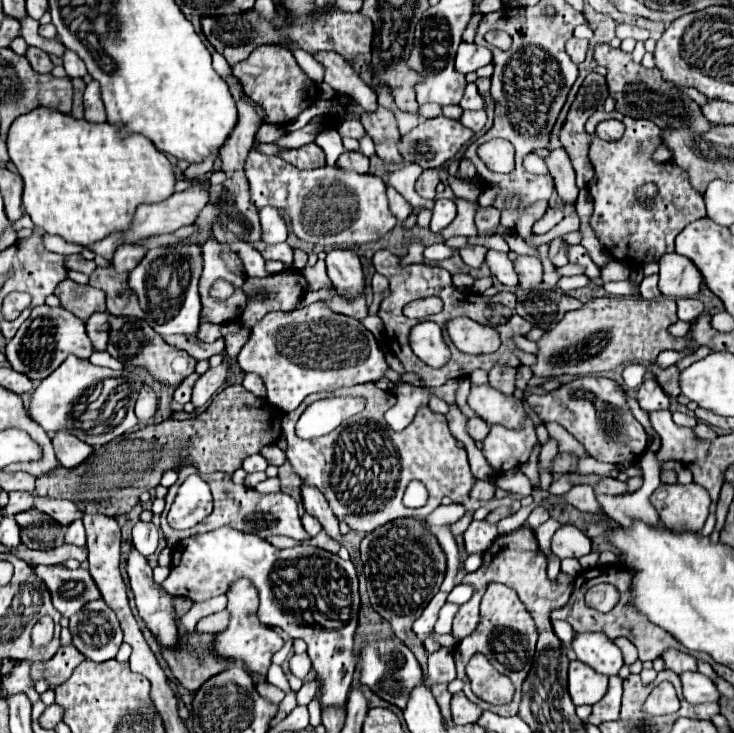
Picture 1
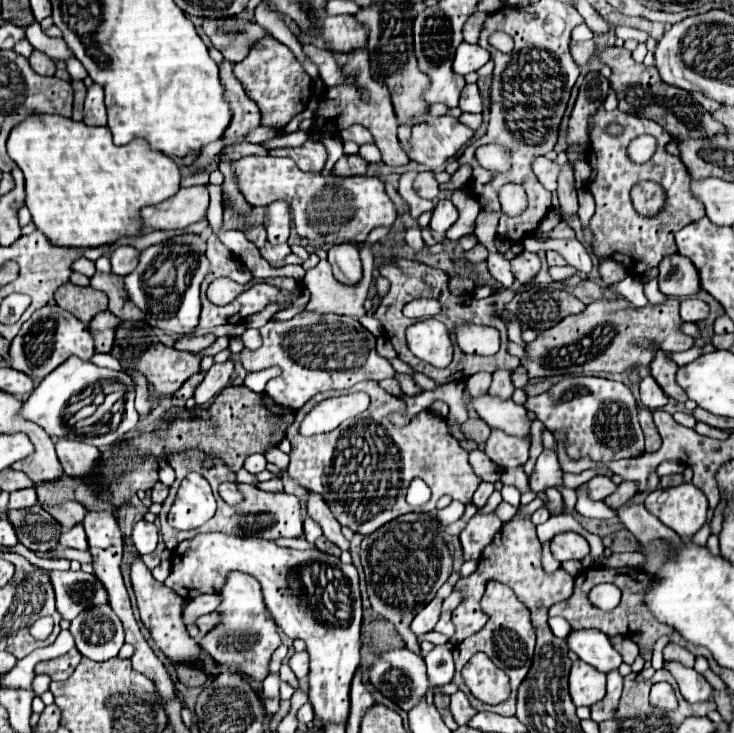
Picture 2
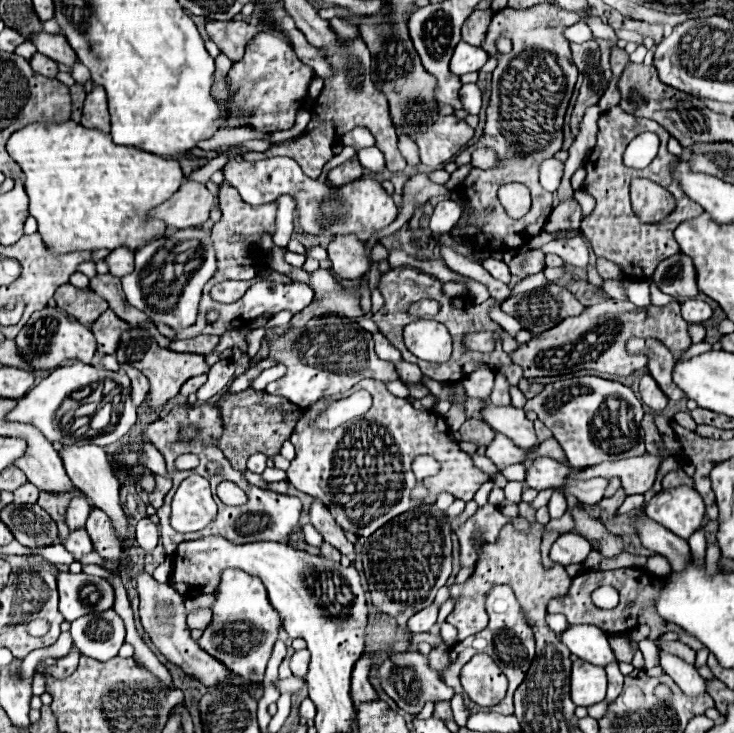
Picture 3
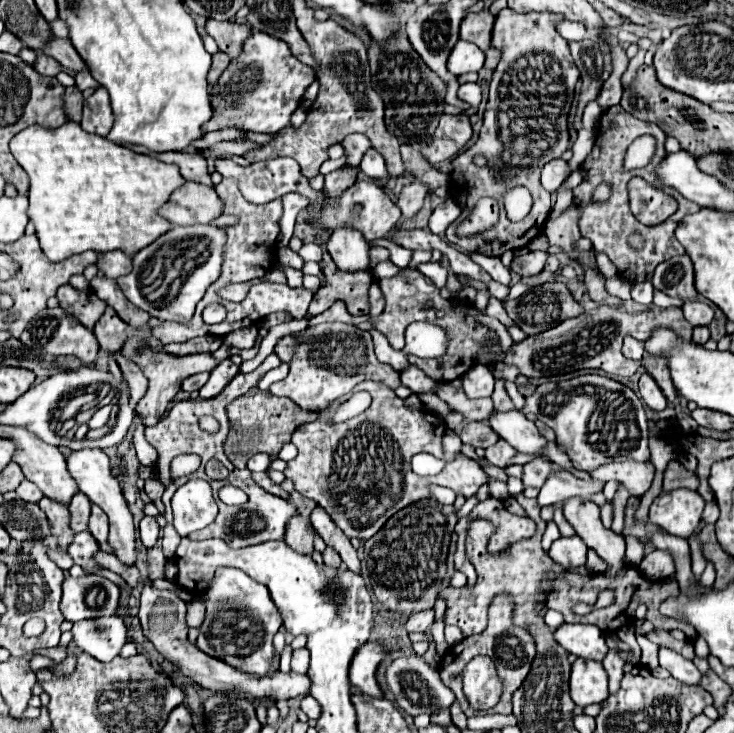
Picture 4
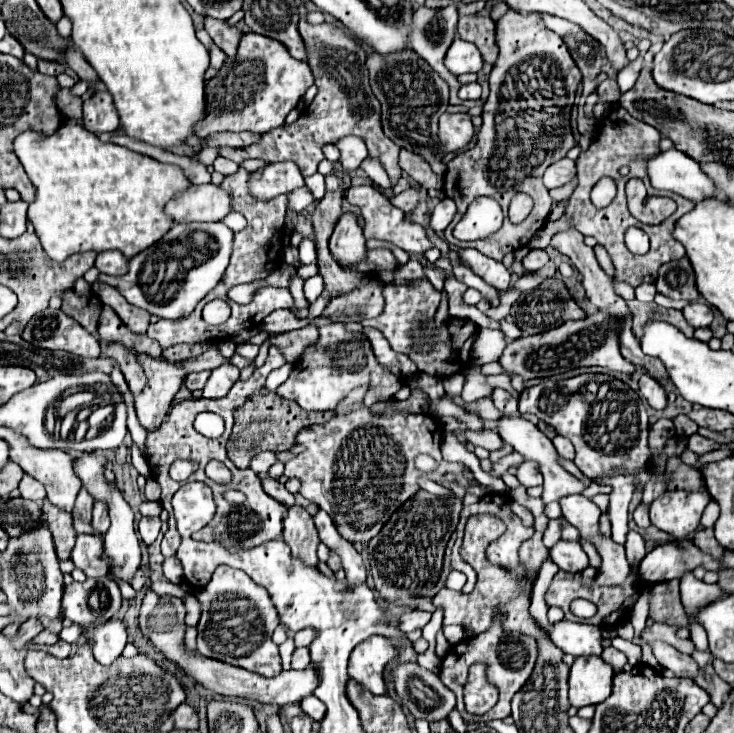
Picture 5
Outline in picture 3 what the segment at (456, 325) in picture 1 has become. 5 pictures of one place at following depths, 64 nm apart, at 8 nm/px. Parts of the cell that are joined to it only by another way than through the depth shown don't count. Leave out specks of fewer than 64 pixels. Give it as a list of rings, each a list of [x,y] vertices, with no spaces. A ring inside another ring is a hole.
[[[476,332],[476,334],[468,334],[466,336],[466,346],[470,350],[478,350],[478,352],[494,352],[494,336],[492,332]]]

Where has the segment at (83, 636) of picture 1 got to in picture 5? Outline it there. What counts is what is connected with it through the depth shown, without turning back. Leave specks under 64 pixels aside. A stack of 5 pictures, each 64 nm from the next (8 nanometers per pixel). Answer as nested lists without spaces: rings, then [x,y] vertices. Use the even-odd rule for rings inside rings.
[[[110,620],[104,624],[98,624],[94,628],[84,628],[84,636],[90,634],[88,638],[82,638],[80,642],[92,640],[92,652],[98,664],[108,666],[112,664],[118,656],[122,656],[122,650],[126,646],[126,626],[118,620]]]

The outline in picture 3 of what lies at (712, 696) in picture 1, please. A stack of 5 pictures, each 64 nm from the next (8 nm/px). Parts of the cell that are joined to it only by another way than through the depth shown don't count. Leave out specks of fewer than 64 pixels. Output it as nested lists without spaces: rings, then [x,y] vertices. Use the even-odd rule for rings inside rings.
[[[660,652],[660,666],[664,668],[664,672],[678,684],[682,686],[682,692],[684,694],[690,694],[690,696],[698,696],[698,694],[704,694],[706,688],[704,688],[704,678],[696,672],[694,664],[688,664],[688,662],[682,662],[682,658],[674,656],[674,654],[668,654],[668,652]]]

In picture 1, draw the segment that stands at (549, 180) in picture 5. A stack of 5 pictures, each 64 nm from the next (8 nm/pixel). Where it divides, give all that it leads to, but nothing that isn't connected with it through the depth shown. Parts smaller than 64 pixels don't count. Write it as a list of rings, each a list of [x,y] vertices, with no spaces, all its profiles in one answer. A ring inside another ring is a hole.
[[[528,154],[526,158],[524,158],[524,168],[528,170],[528,172],[532,172],[532,174],[548,174],[548,166],[546,166],[546,162],[544,162],[544,158],[542,156],[538,156],[538,154]]]

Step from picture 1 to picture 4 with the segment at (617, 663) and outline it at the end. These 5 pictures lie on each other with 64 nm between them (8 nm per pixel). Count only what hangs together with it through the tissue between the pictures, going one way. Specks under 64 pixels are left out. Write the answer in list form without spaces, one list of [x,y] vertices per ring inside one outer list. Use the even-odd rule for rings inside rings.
[[[594,624],[560,626],[558,630],[554,630],[554,638],[564,650],[568,650],[578,658],[602,662],[602,658],[608,652],[608,646],[604,642],[604,632]]]

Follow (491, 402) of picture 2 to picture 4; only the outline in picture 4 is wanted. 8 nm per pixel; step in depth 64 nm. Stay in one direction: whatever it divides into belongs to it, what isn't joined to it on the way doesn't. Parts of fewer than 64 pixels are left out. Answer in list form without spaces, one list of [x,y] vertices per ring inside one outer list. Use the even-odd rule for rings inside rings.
[[[518,410],[496,412],[490,418],[490,426],[498,432],[498,436],[510,442],[522,454],[540,454],[548,440],[538,432],[534,422],[526,420],[526,416]]]

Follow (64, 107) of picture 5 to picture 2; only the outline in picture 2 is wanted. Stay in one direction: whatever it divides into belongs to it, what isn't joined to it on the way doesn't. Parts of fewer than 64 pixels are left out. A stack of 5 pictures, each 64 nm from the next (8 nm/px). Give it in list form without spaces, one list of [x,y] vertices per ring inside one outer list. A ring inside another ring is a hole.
[[[72,80],[72,90],[74,90],[74,114],[72,120],[82,120],[82,104],[86,98],[86,86],[84,82]]]

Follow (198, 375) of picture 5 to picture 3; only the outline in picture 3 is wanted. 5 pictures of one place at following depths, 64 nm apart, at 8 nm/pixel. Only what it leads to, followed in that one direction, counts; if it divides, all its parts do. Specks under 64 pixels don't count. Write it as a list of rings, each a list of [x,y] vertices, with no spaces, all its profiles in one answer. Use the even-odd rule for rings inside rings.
[[[200,374],[200,376],[194,376],[194,378],[186,380],[186,382],[182,384],[182,388],[180,388],[180,394],[188,396],[188,394],[196,392],[196,390],[198,390],[198,388],[200,388],[204,382],[206,382],[206,374]]]

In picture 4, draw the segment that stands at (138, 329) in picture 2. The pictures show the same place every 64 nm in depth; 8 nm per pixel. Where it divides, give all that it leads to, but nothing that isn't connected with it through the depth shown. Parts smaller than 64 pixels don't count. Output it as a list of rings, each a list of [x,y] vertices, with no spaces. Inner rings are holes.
[[[136,336],[128,338],[128,342],[126,342],[126,346],[122,348],[120,354],[134,360],[142,368],[146,378],[150,380],[150,386],[148,386],[146,394],[140,398],[140,402],[136,406],[136,414],[142,418],[142,422],[146,426],[154,426],[154,424],[158,424],[162,420],[162,414],[166,412],[168,404],[174,400],[174,396],[180,390],[184,378],[188,378],[190,374],[198,374],[198,372],[210,372],[214,366],[218,366],[218,360],[210,352],[206,352],[206,354],[190,354],[190,356],[170,356],[170,354],[164,354],[164,352],[154,354]]]

